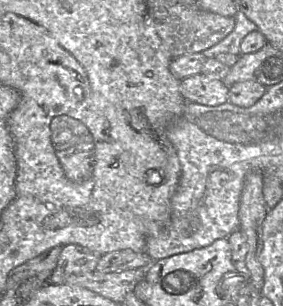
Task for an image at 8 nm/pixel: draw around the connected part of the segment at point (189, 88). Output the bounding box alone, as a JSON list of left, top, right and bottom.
[180,74,229,106]

